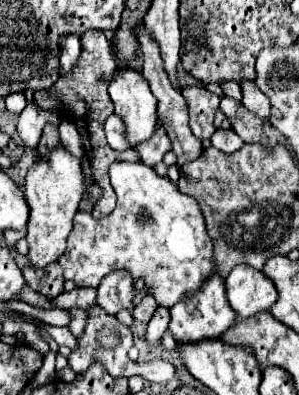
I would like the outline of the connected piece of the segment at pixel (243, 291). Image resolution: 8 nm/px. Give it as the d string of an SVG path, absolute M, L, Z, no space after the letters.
M245 264L233 268L225 280L227 300L231 308L241 318L251 318L257 312L269 310L277 300L277 290L273 282L259 270L253 270Z

